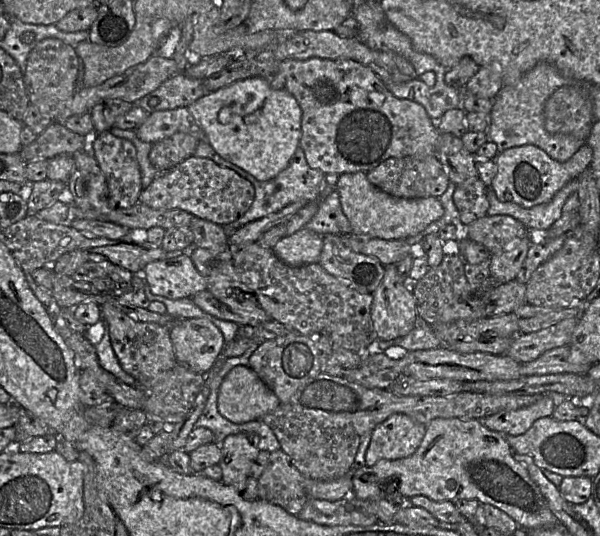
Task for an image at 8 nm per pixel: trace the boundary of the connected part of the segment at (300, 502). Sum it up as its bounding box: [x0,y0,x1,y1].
[257,449,308,516]

